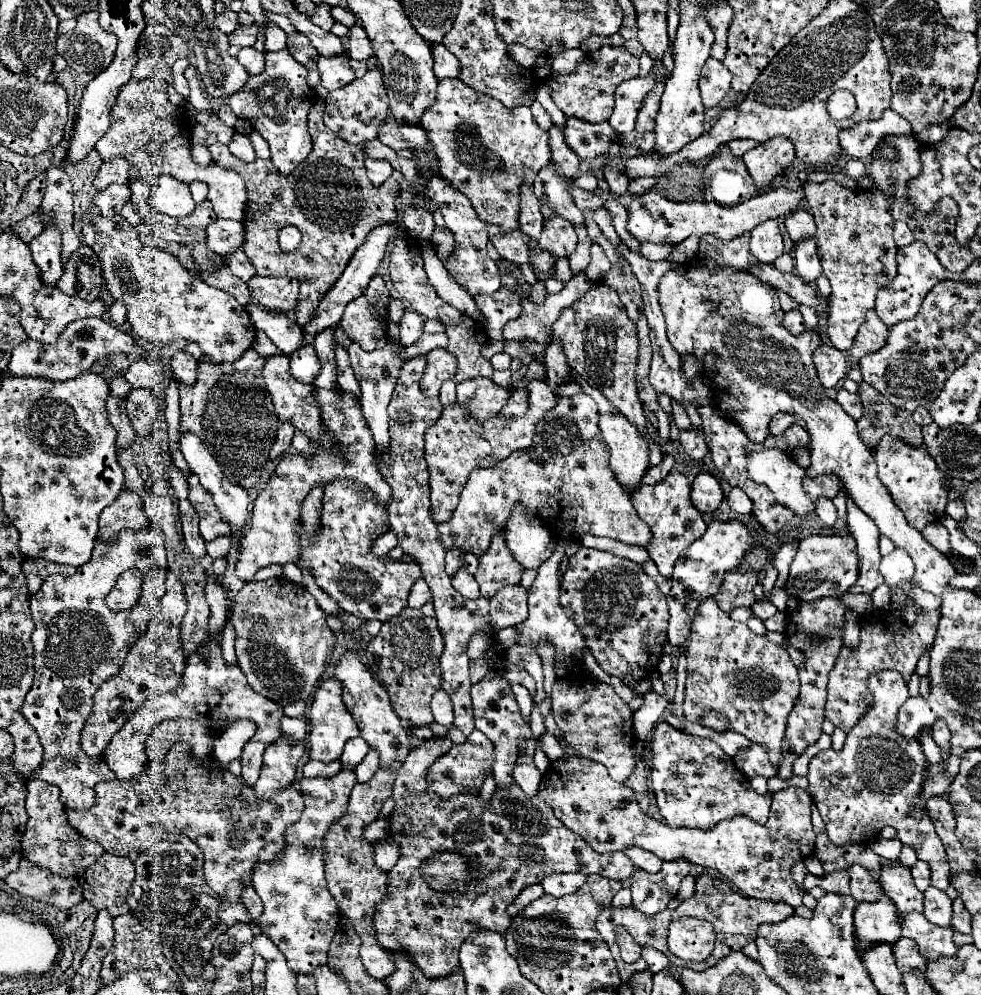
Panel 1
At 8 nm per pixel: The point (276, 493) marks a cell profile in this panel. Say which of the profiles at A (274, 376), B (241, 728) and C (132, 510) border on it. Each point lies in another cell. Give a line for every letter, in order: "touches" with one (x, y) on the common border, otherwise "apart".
A: touches (320, 416)
B: apart
C: apart

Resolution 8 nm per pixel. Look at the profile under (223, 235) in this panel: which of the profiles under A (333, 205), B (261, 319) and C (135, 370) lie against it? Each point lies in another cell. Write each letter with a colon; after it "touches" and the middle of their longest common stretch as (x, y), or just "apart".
A: touches (245, 234)
B: apart
C: apart

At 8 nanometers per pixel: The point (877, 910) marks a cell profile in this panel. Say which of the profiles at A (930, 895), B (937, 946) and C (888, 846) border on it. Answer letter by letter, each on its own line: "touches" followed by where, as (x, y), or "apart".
A: apart
B: touches (901, 924)
C: apart

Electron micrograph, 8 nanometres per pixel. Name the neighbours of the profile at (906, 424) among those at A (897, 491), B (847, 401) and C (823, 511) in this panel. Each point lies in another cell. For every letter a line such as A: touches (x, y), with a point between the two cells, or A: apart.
A: touches (899, 440)
B: touches (862, 406)
C: apart

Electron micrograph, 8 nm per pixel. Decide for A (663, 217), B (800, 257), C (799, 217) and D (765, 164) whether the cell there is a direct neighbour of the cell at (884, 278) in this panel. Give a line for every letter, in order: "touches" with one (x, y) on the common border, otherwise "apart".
A: touches (803, 194)
B: touches (818, 255)
C: touches (813, 220)
D: apart

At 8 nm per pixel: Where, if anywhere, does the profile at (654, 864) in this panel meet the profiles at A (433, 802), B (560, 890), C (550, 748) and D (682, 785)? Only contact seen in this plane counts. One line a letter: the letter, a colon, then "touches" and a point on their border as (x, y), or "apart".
A: touches (629, 859)
B: apart
C: apart
D: apart

